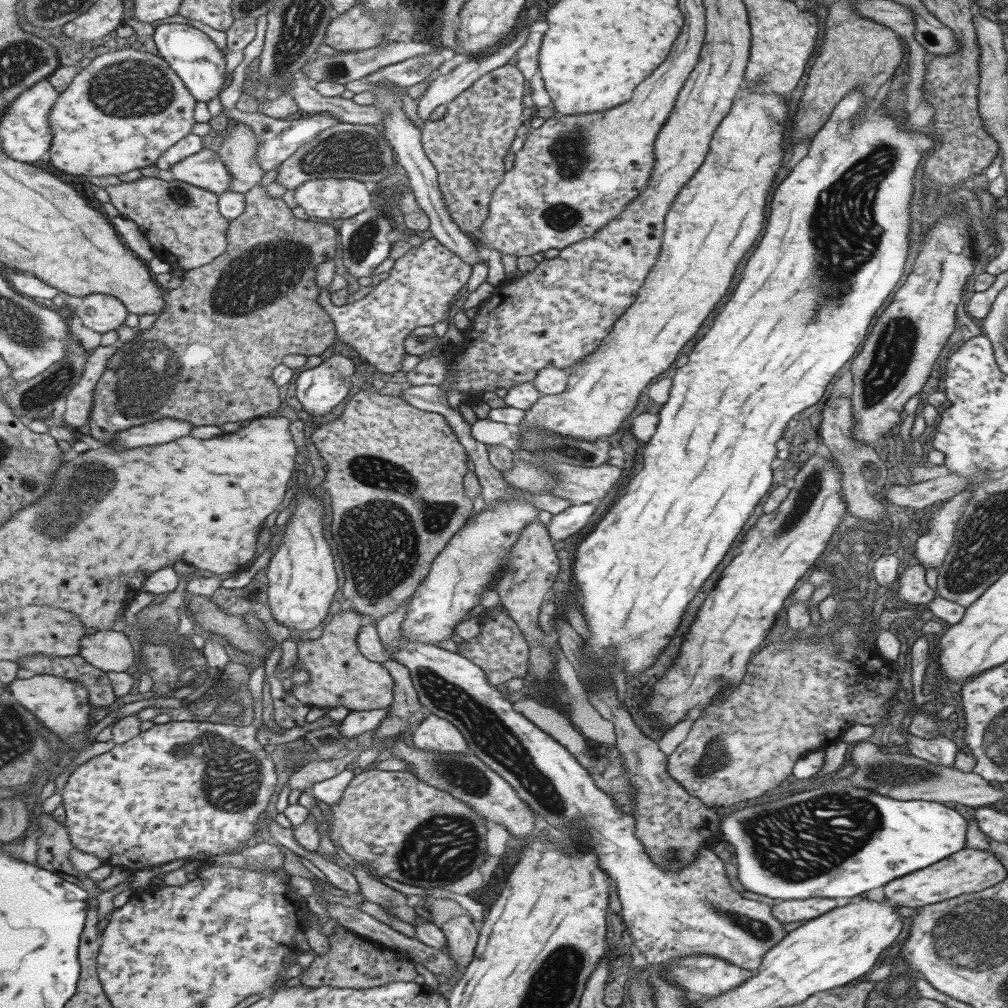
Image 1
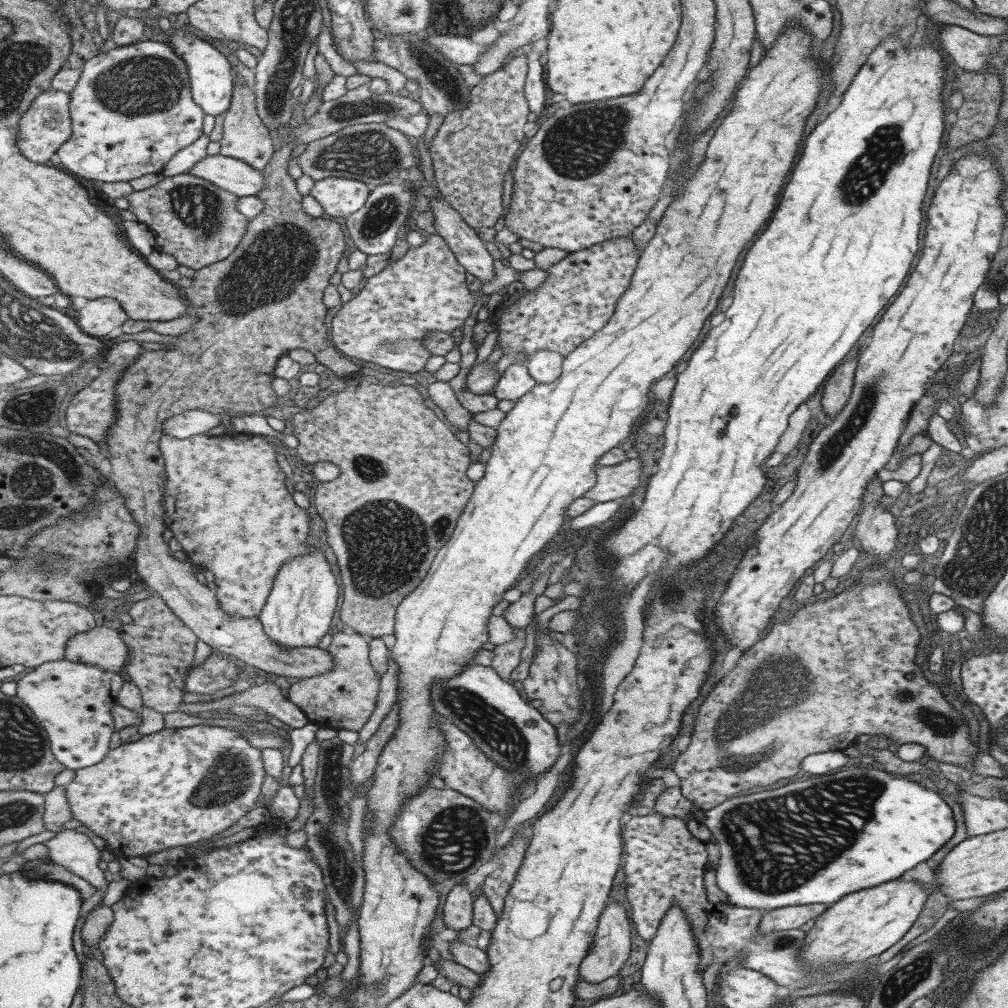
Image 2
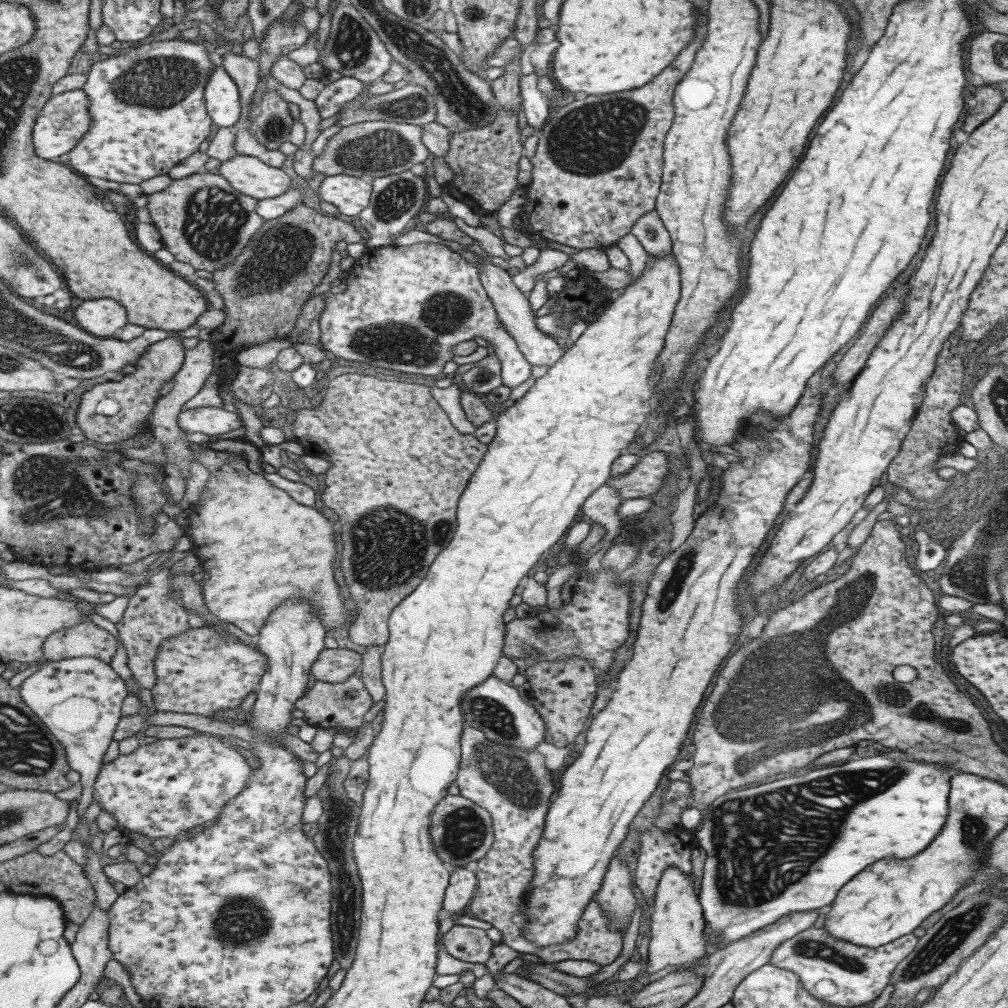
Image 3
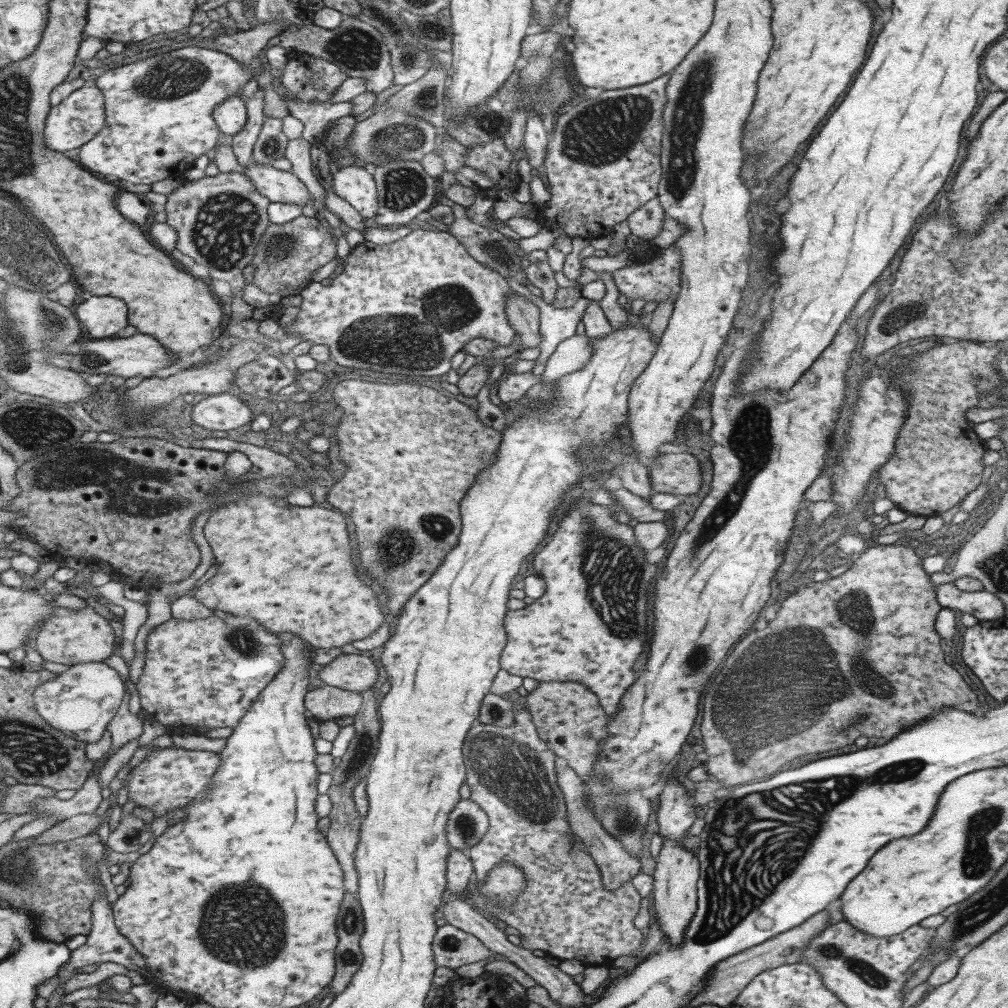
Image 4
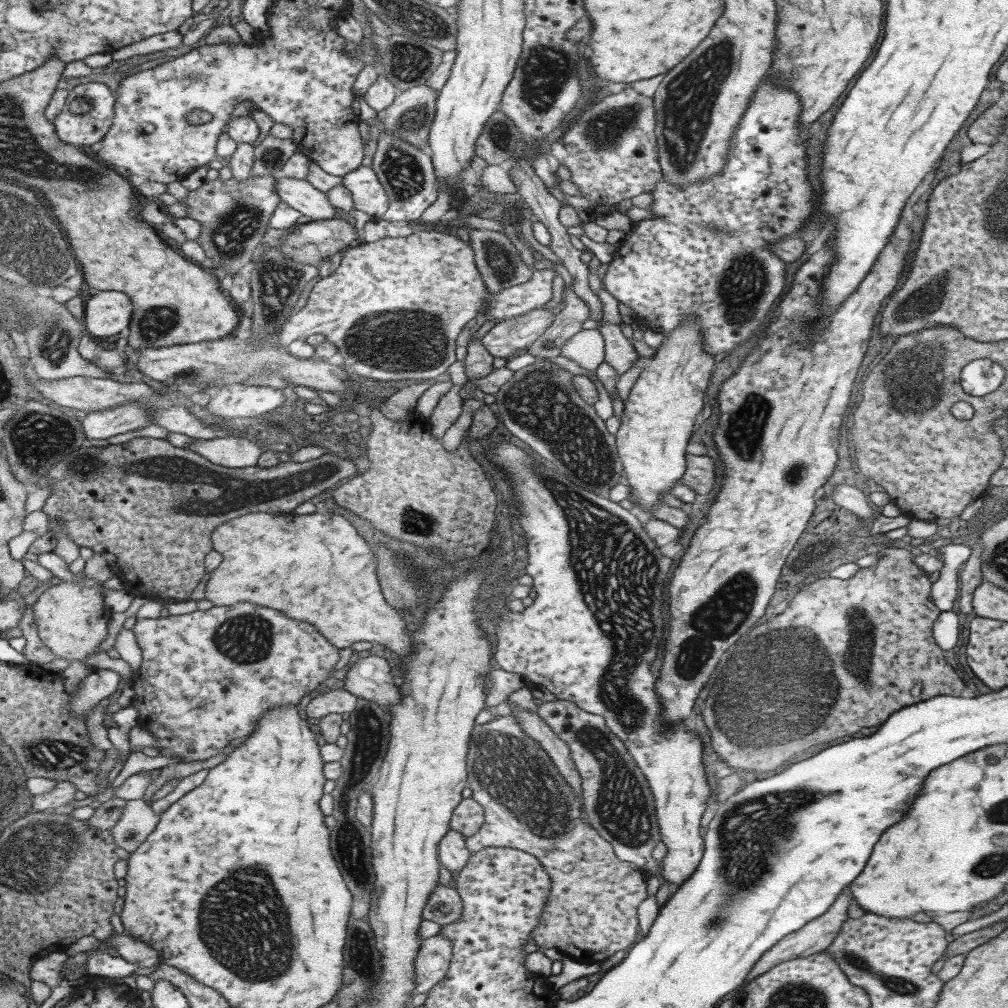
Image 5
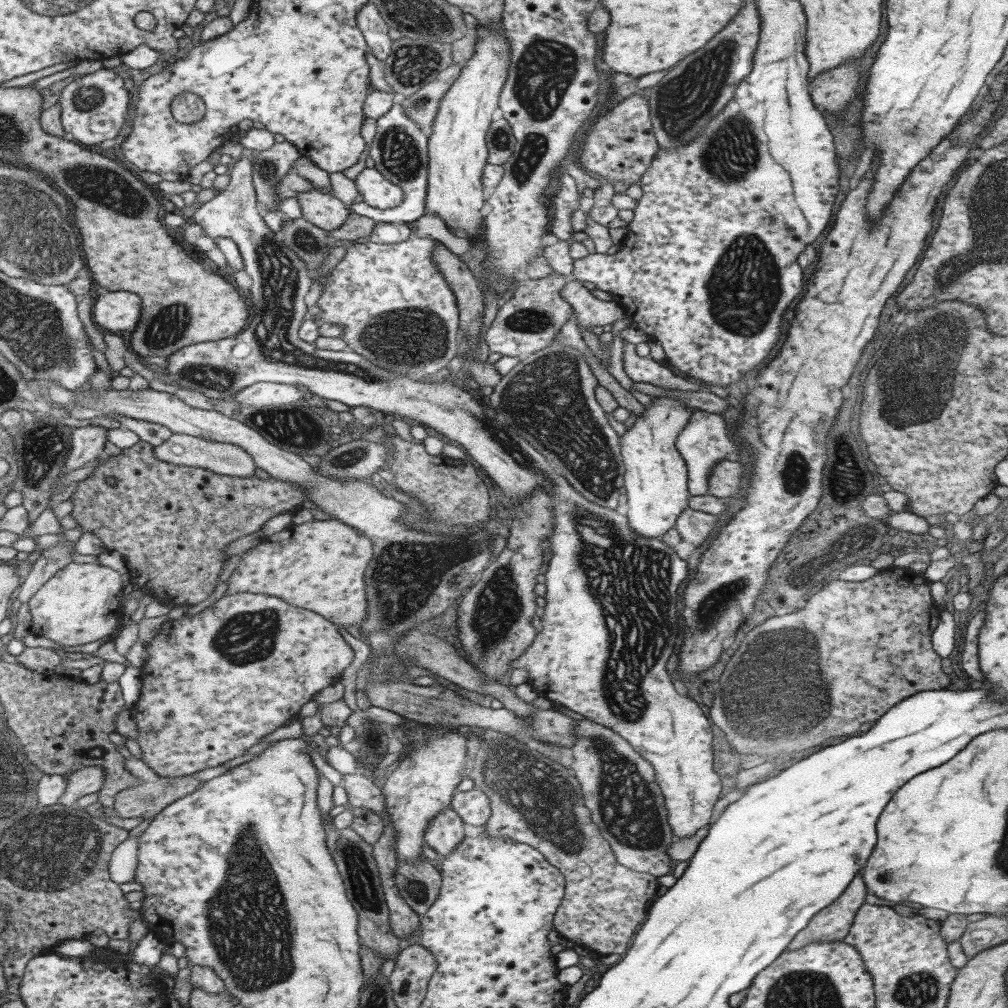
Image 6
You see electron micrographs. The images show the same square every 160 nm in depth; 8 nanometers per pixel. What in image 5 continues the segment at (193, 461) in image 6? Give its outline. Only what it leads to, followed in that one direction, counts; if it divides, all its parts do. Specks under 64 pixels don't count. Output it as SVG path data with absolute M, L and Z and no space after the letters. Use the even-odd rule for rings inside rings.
M223 437L211 440L191 439L184 449L195 451L213 465L225 469L240 469L256 466L262 448L243 437Z

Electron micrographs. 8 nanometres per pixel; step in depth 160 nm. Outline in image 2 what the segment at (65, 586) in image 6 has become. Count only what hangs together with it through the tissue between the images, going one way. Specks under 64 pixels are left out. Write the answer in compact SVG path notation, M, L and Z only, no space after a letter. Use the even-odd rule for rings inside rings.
M99 624L87 632L75 634L67 642L64 659L100 666L107 672L119 672L128 657L128 648L115 630Z

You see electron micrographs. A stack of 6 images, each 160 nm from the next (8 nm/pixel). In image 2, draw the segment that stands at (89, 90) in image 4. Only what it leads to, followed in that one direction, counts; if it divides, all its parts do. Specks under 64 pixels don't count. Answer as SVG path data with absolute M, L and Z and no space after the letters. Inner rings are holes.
M48 89L39 94L29 110L23 115L17 132L19 151L30 162L43 164L53 152L67 142L71 136L71 96L59 90Z

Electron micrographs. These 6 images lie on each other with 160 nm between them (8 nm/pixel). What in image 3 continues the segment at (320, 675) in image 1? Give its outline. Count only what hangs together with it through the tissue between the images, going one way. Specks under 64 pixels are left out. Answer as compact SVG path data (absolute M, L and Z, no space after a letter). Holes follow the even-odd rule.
M355 671L350 674L345 680L338 683L324 683L314 681L311 687L304 688L303 696L299 698L293 707L303 712L304 720L307 724L316 728L338 729L338 730L353 730L362 726L363 716L370 712L371 698L363 681L360 677L361 672Z

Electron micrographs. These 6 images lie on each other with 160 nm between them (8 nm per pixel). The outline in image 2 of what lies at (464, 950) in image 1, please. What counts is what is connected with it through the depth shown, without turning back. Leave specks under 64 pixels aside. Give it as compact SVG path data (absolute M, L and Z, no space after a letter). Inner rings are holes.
M465 882L457 883L447 893L442 906L442 921L446 927L451 930L464 930L471 926L471 894L465 887Z

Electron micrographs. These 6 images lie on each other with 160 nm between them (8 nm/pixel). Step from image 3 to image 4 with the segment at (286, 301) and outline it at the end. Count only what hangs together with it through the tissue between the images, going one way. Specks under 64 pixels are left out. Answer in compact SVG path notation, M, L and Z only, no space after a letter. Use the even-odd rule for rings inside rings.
M300 215L287 224L269 223L249 261L249 265L253 266L252 283L267 294L277 293L281 283L288 283L290 288L298 288L300 292L309 283L305 279L311 278L315 270L319 270L320 266L333 260L335 256L335 243L316 218Z

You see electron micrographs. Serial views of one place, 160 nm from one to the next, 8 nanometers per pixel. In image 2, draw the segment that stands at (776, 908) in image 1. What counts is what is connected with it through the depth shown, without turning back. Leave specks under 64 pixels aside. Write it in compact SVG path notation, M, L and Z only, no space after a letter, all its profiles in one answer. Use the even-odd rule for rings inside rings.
M814 904L788 906L768 910L762 913L758 933L770 933L778 930L799 929L807 920L818 917L828 905Z

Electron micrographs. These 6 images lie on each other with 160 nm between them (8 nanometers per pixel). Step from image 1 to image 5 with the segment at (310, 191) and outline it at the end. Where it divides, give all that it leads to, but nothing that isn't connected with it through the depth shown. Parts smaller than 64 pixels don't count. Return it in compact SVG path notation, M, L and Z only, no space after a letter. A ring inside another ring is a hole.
M359 165L342 176L342 185L351 193L355 210L380 218L387 210L388 200L371 167Z

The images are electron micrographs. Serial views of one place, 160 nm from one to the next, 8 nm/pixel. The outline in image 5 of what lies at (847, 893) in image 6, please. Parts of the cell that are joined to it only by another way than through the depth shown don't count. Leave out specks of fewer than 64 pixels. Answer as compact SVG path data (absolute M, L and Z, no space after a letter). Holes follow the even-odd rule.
M841 894L831 906L823 913L821 916L806 922L799 930L791 932L779 939L770 949L767 949L765 953L759 957L755 964L753 964L752 969L745 975L743 979L743 986L745 983L753 980L756 976L767 972L770 968L777 966L781 962L791 960L793 958L803 958L804 956L809 956L810 954L815 954L817 952L822 952L831 944L832 938L837 934L840 924L847 919L847 906L851 902L850 896L845 896Z

